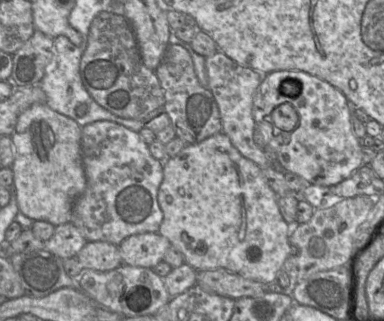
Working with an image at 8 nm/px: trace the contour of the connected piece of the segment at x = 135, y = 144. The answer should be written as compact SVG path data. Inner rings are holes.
M96 121L81 129L81 154L86 188L75 201L70 222L88 242L118 245L131 235L157 232L163 220L158 204L158 190L163 180L163 161L155 159L148 145L134 132L112 121Z

